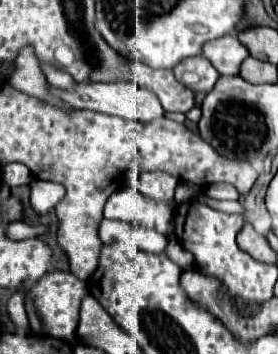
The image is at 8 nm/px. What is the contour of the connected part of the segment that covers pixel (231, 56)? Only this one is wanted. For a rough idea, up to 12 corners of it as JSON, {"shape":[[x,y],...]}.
{"shape":[[234,35],[208,41],[202,55],[220,75],[238,75],[248,49]]}

